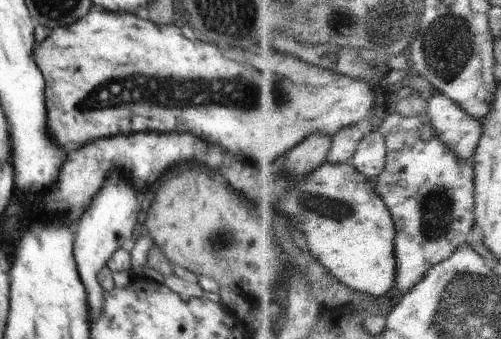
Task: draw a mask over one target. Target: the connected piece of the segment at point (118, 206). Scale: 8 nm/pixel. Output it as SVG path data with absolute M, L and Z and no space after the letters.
M114 174L106 180L106 188L98 192L98 196L92 200L88 212L80 218L76 228L76 240L74 240L73 253L77 269L86 287L89 304L90 321L94 320L100 313L103 305L103 288L98 282L98 273L107 266L107 262L114 252L126 244L126 240L133 238L138 224L136 218L140 212L138 194L132 190L128 180L124 180L120 174Z

